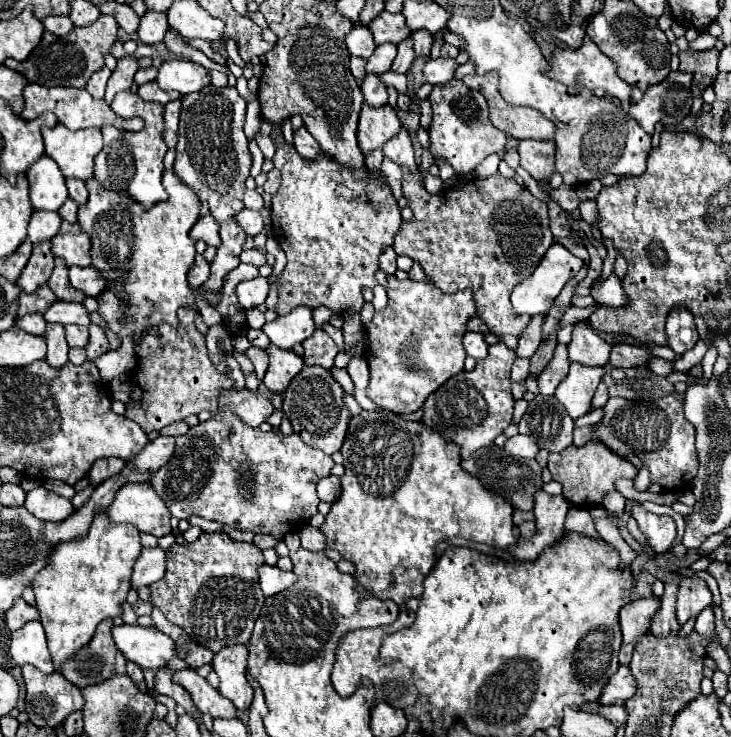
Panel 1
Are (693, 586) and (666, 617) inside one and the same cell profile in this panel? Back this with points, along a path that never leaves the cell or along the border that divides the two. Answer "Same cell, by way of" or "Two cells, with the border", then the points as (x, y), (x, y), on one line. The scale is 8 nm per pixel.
Two cells, with the border (679, 582), (679, 589), (677, 592), (676, 615), (681, 626)

